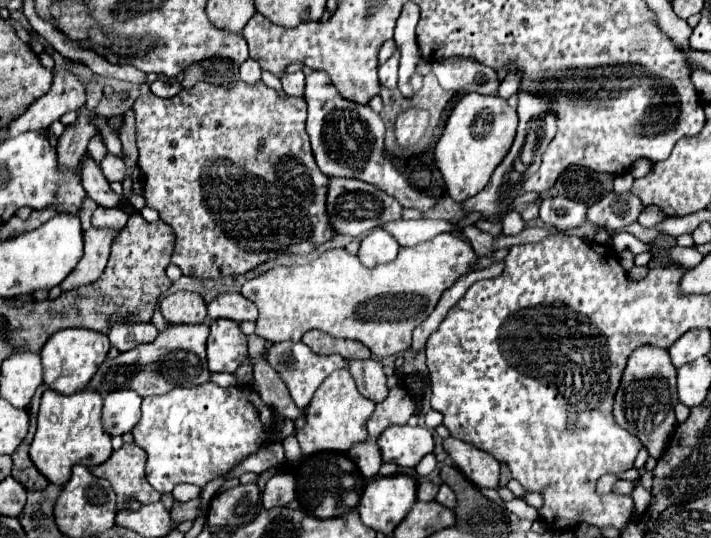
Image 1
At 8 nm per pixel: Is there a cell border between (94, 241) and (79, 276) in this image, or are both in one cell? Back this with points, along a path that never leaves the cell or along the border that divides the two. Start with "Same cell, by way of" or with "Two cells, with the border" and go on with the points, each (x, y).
Same cell, by way of (88, 259)

